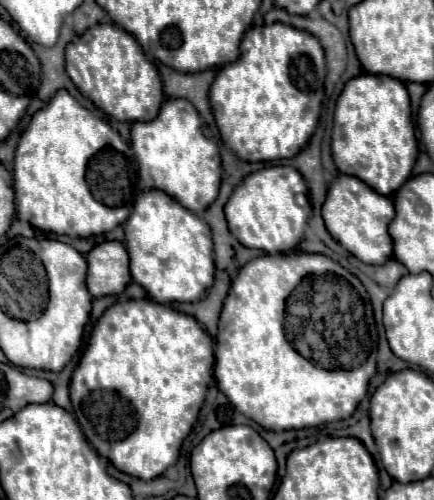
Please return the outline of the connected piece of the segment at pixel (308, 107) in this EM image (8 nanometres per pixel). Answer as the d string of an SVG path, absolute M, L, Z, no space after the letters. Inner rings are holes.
M275 22L247 30L241 42L241 56L223 66L211 84L211 108L221 132L221 140L245 162L269 162L293 158L315 132L325 80L325 56L315 36L309 32Z

